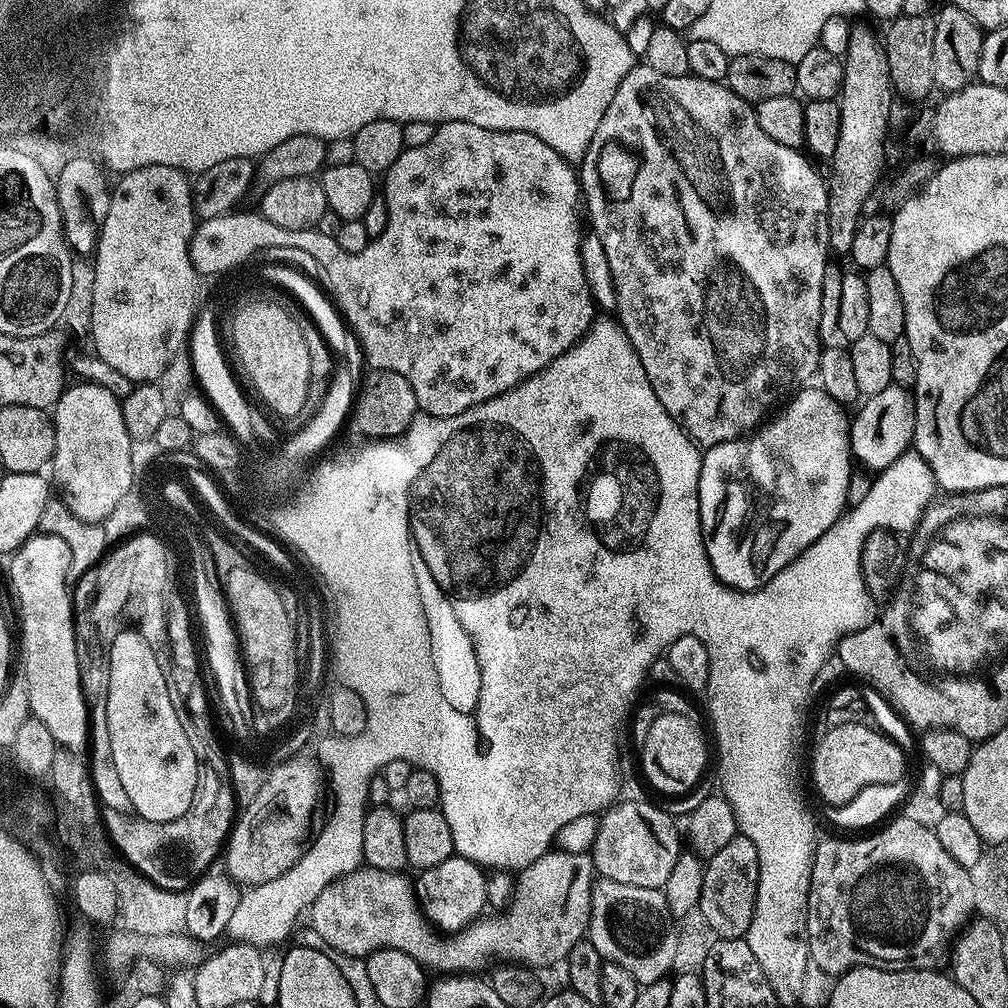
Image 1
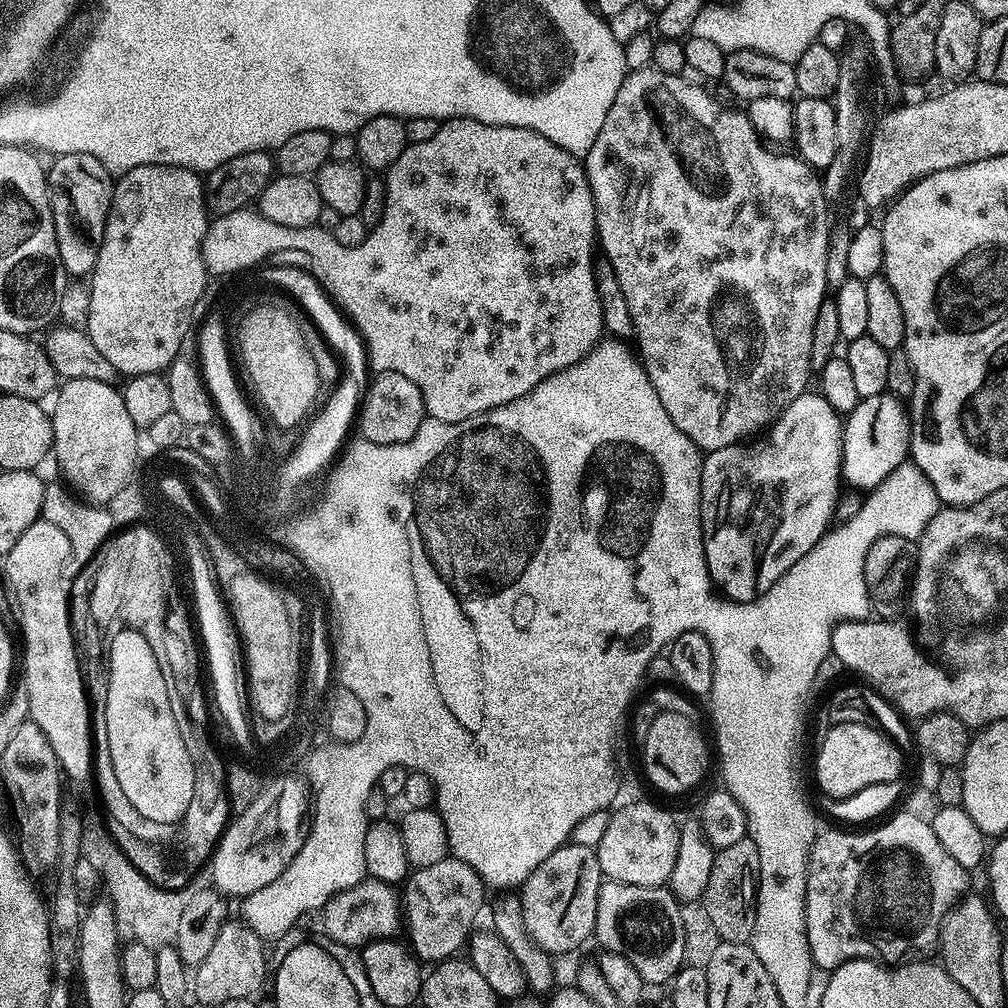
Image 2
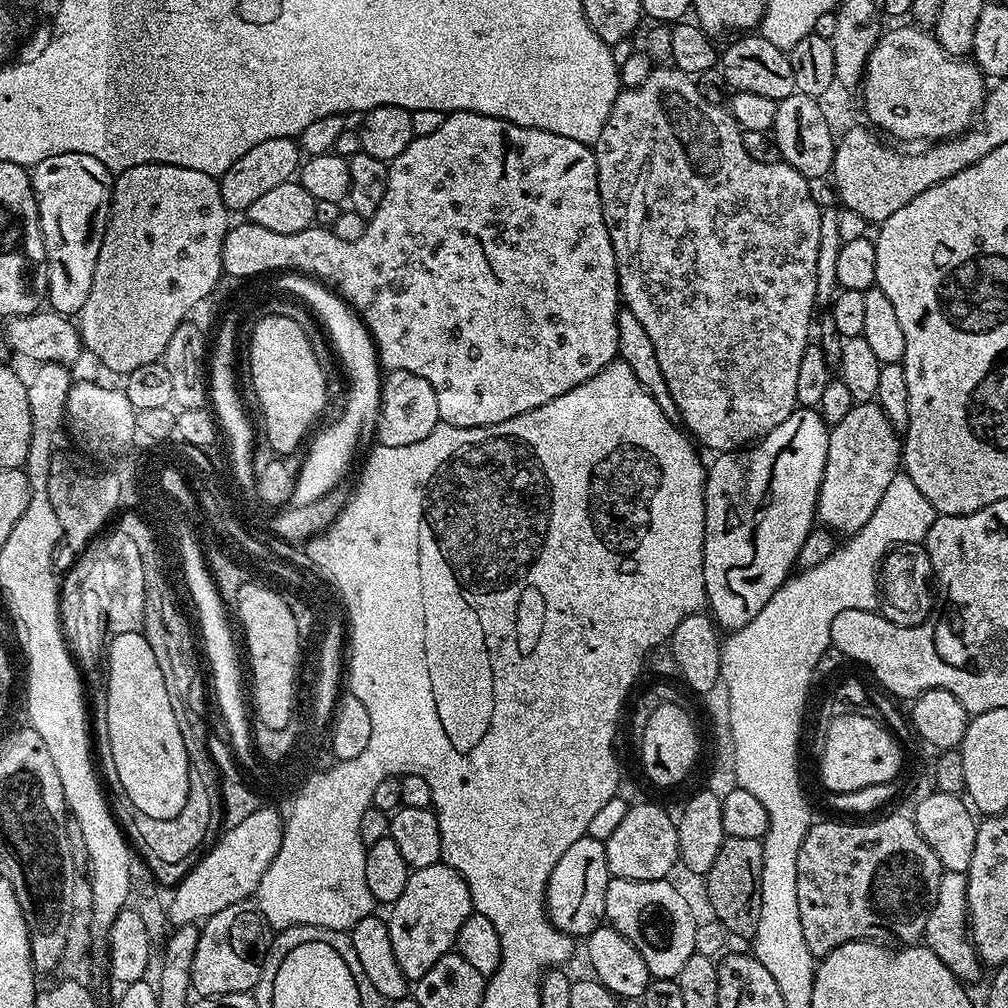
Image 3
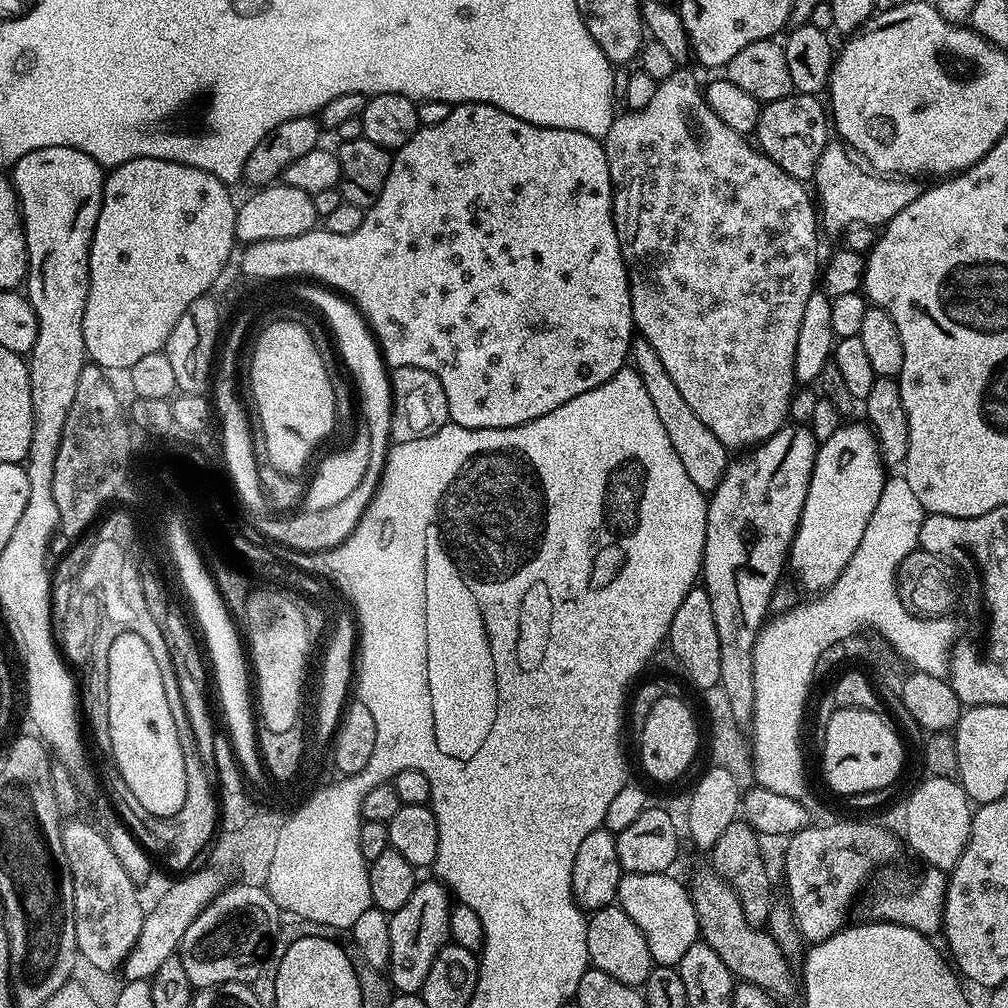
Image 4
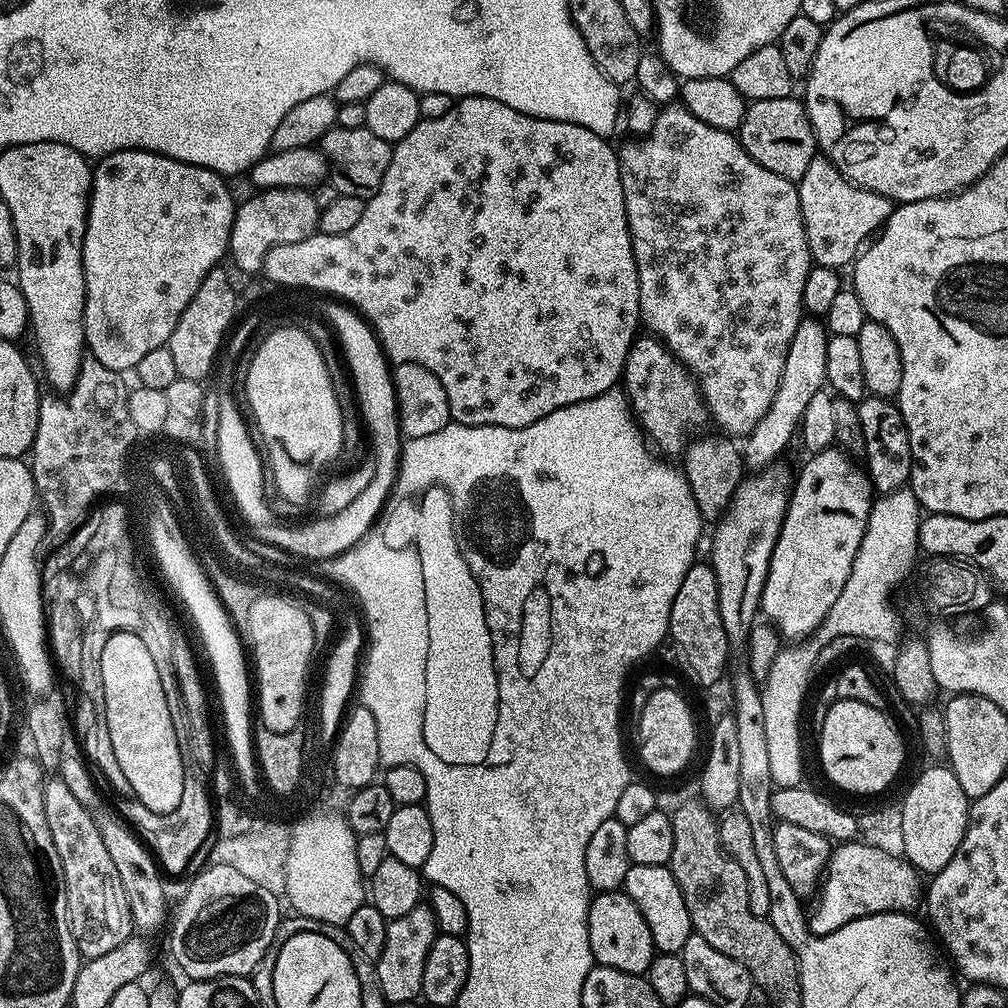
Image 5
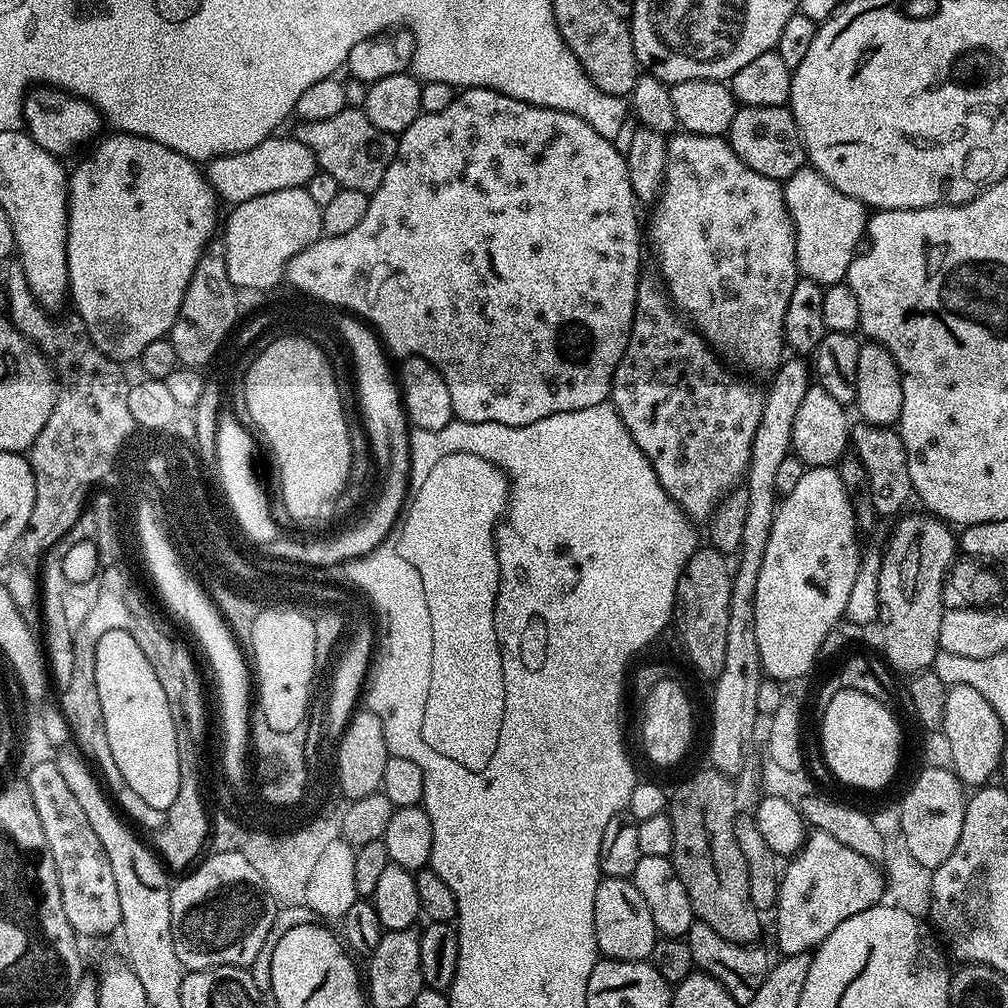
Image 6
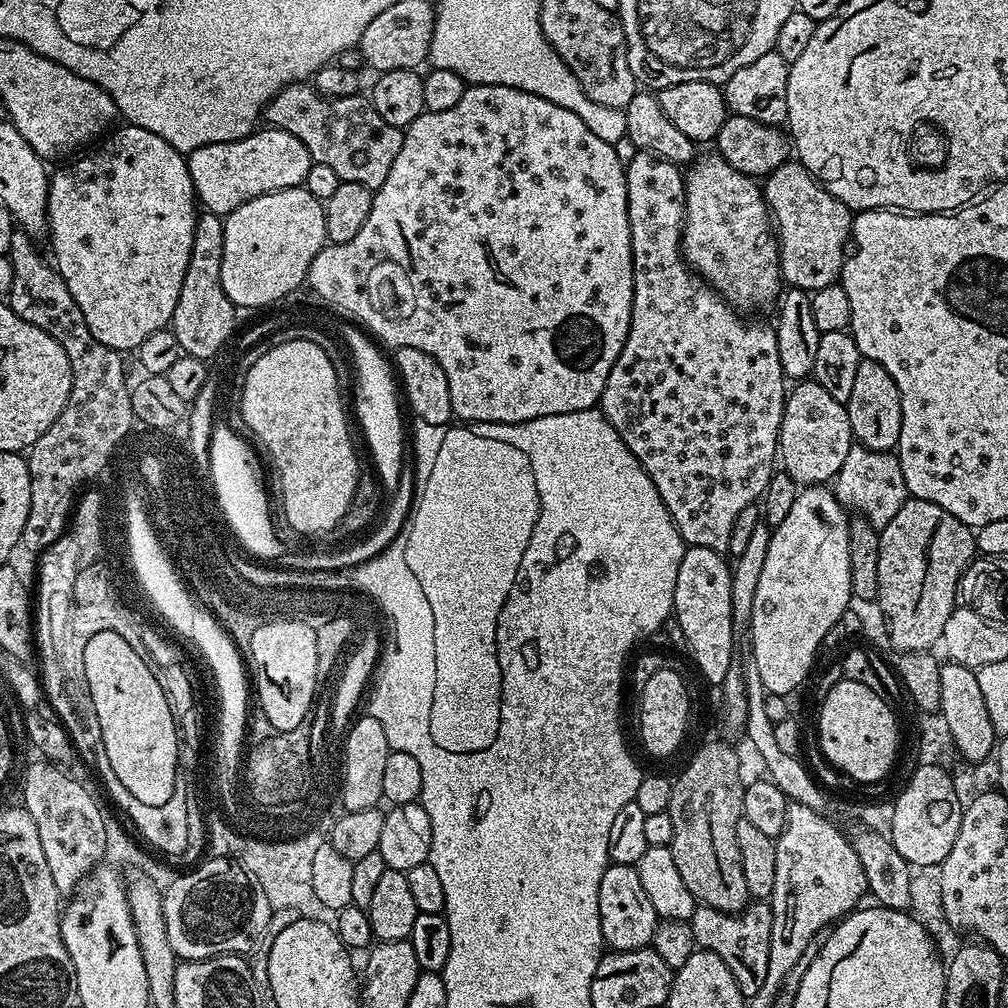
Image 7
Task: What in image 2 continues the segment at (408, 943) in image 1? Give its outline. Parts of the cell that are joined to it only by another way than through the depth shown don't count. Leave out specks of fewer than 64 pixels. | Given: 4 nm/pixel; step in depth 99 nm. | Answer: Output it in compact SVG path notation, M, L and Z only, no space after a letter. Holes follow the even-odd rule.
M566 843L546 862L542 862L522 885L519 911L535 944L545 952L557 954L581 947L596 931L598 890L602 883L600 863L595 848ZM365 878L355 887L348 888L329 900L322 910L323 916L323 935L327 939L337 940L339 944L360 946L371 938L395 937L396 927L399 929L402 924L402 904L395 887Z

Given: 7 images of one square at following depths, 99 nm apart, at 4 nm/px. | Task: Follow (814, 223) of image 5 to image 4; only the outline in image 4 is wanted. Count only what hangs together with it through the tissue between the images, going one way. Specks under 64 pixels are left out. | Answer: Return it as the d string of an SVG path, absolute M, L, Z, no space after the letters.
M830 142L818 158L814 177L814 200L822 213L822 224L832 232L840 232L851 224L877 224L883 226L893 220L910 202L920 197L921 185L912 178L893 178L888 174L877 174L859 168L852 161L853 153L843 143Z

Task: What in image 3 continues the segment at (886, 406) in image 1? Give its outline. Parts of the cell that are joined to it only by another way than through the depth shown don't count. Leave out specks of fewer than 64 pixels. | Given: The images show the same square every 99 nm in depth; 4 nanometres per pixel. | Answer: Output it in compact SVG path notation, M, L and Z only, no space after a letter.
M875 402L853 403L850 414L846 414L842 422L831 425L828 434L828 461L820 487L820 500L816 503L819 523L821 525L824 523L826 527L833 528L836 532L844 532L843 534L857 532L866 524L870 514L874 514L878 502L882 502L886 494L886 486L890 486L890 482L901 468L902 440L897 429L893 428L884 411L880 409L880 405Z

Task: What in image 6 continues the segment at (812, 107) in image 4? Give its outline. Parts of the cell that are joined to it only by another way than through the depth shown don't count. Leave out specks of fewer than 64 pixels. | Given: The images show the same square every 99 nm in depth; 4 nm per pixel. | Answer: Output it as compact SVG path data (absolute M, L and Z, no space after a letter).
M743 106L737 107L734 122L730 122L730 130L726 134L728 145L750 166L750 170L758 170L758 174L766 174L766 178L778 181L789 180L798 169L805 167L806 153L804 143L792 109L788 106Z

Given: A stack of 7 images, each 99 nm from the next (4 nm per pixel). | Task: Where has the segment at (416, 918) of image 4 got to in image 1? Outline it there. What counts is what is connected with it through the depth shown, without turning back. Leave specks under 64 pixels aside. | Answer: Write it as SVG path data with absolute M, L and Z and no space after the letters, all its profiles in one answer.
M455 854L446 858L446 862L438 862L438 866L423 869L416 885L429 921L437 929L451 934L459 932L465 925L477 919L485 911L484 903L488 900L488 880L484 875L486 872L481 865Z

